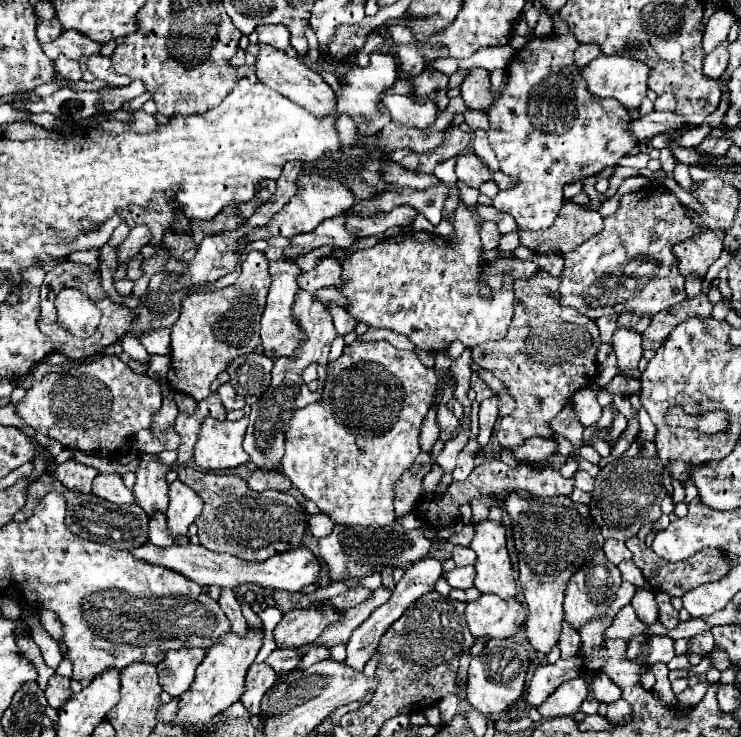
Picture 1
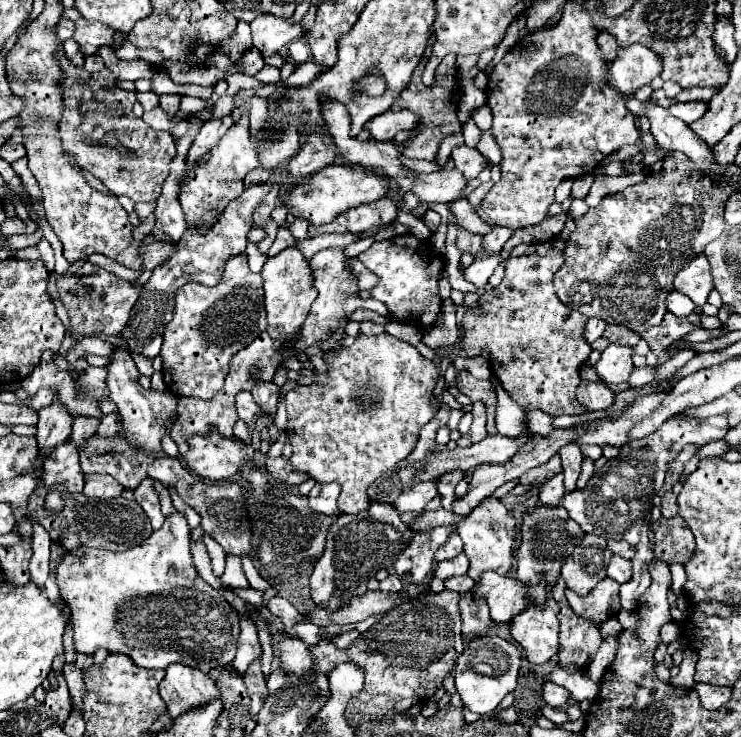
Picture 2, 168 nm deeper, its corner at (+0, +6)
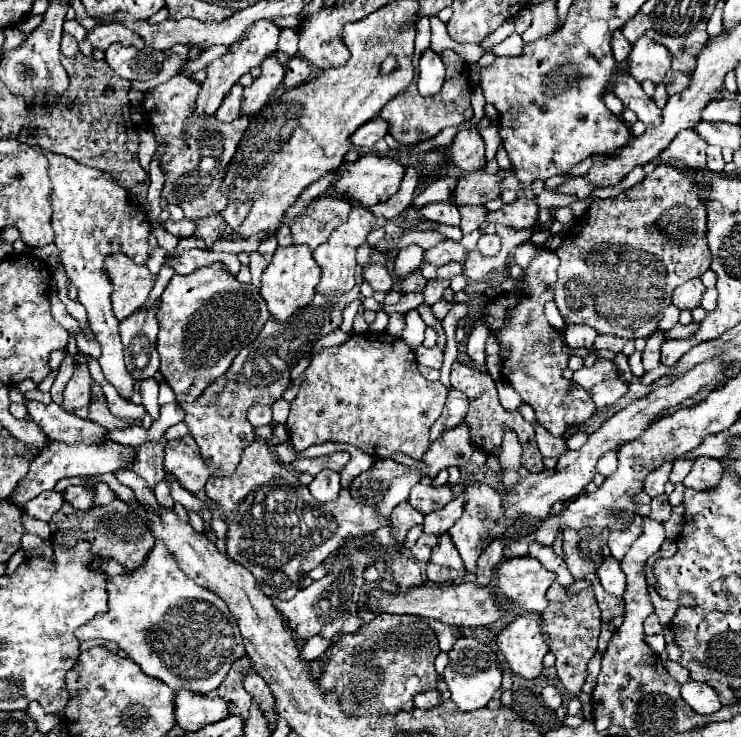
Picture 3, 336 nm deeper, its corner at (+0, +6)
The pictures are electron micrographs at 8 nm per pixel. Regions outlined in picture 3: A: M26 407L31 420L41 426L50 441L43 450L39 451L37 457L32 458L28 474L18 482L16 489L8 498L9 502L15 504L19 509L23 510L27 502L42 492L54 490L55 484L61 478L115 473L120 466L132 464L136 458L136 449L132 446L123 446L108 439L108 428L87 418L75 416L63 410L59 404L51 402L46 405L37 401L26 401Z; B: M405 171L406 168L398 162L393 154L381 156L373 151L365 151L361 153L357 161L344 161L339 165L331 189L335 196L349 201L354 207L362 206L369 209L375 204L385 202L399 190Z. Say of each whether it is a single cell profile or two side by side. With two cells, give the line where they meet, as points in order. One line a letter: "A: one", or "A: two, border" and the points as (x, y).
A: two, border (108, 439), (102, 445), (85, 445), (83, 443), (70, 445), (63, 441), (50, 440)
B: one

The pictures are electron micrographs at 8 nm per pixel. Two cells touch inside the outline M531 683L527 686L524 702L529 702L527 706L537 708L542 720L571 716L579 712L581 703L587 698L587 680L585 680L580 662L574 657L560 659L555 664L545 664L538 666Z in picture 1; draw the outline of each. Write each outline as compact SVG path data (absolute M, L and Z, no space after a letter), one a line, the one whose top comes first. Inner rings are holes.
M574 657L557 660L555 664L539 665L527 686L524 702L527 698L527 706L541 707L563 682L582 674L580 662Z
M583 674L563 682L549 696L549 699L537 708L542 720L564 716L573 717L580 711L581 703L587 698L587 688L587 680Z

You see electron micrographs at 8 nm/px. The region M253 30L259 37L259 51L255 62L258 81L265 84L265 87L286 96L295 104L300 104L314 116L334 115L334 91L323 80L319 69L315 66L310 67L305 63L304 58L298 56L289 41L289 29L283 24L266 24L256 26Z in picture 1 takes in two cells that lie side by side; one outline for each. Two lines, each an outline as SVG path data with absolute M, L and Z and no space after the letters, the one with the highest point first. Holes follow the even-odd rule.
M283 24L259 25L253 30L257 32L259 43L269 44L278 51L284 51L289 57L298 57L297 51L289 41L290 31Z
M259 43L259 51L256 58L256 75L258 81L265 84L265 87L281 93L295 102L295 104L300 104L302 108L309 110L314 116L334 115L334 91L323 80L321 74L319 74L319 69L315 68L315 66L310 67L307 65L302 57L289 57L284 51L278 51L278 49L271 47L269 44Z

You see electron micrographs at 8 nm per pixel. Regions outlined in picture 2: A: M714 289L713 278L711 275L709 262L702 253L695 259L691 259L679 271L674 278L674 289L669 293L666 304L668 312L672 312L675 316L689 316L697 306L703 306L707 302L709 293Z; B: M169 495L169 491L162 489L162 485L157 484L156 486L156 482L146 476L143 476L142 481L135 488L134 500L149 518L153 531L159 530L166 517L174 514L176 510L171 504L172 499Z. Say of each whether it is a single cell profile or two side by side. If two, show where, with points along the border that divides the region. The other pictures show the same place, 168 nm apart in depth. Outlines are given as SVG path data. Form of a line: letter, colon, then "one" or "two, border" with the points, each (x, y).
A: two, border (674, 289), (683, 293), (695, 305)
B: two, border (157, 486), (160, 511), (165, 517)

